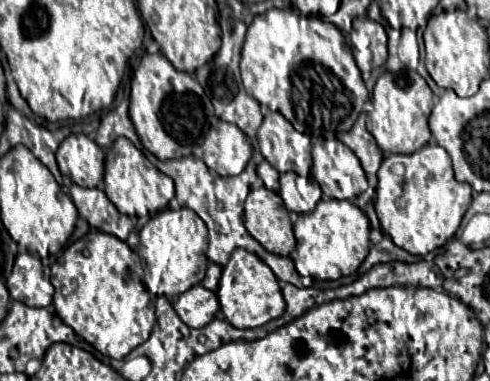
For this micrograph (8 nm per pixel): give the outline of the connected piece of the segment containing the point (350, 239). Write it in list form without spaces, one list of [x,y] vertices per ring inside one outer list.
[[[326,199],[316,205],[314,211],[304,213],[294,223],[296,251],[292,255],[296,271],[316,280],[337,280],[354,273],[370,249],[370,223],[366,215],[350,201]]]

